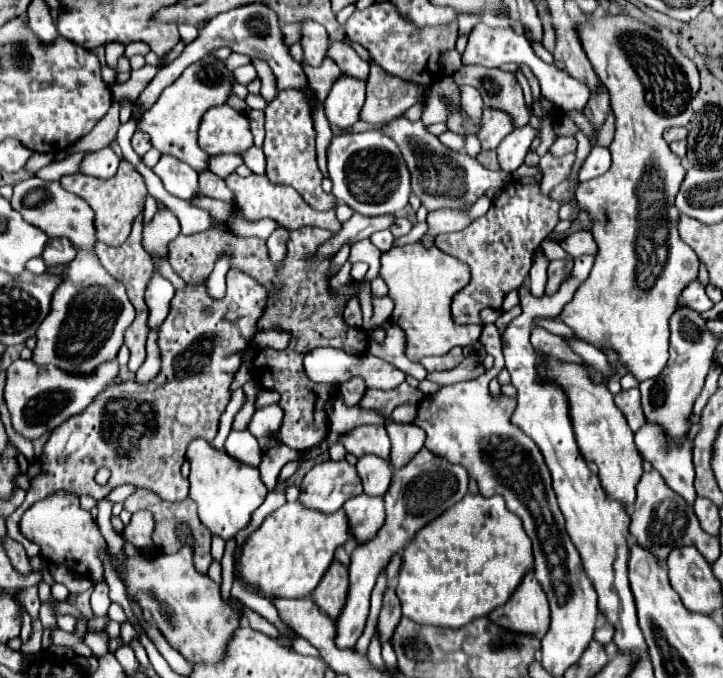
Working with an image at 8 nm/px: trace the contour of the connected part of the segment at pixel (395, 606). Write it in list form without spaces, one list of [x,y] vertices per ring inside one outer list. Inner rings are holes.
[[[394,587],[386,589],[384,593],[384,605],[380,611],[380,619],[378,619],[378,633],[380,633],[380,641],[388,641],[396,629],[396,625],[402,619],[402,611],[400,611],[400,599],[394,593]]]

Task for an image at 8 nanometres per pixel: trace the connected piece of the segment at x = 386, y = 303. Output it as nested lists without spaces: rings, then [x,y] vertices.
[[[372,295],[372,307],[374,307],[372,323],[374,323],[374,325],[380,325],[380,323],[384,323],[384,321],[390,319],[390,315],[392,315],[394,309],[394,303],[392,303],[392,299],[374,297],[374,295]]]

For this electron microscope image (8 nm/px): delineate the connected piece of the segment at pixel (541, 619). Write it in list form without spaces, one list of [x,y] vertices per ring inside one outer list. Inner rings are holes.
[[[534,573],[524,575],[514,595],[502,607],[494,609],[490,619],[498,621],[498,625],[506,629],[536,635],[538,639],[546,635],[550,627],[550,609],[546,593],[542,591]]]

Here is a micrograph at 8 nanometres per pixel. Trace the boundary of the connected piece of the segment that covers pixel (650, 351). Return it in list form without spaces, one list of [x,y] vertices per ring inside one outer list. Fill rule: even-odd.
[[[610,15],[588,17],[588,23],[582,25],[582,27],[578,27],[578,33],[580,33],[580,39],[582,39],[582,47],[584,47],[584,51],[586,51],[586,55],[588,55],[588,59],[590,59],[590,63],[592,63],[592,67],[594,67],[598,79],[606,85],[606,89],[608,89],[608,93],[610,93],[612,113],[614,113],[614,117],[616,117],[616,135],[614,135],[614,141],[612,141],[610,147],[608,147],[610,153],[612,153],[612,167],[608,169],[608,173],[604,173],[602,177],[596,177],[596,179],[592,179],[592,181],[580,183],[580,185],[576,187],[576,201],[578,201],[578,205],[580,205],[580,211],[586,211],[588,217],[592,219],[592,235],[594,235],[594,239],[596,239],[596,243],[598,243],[598,257],[596,257],[596,263],[594,263],[594,267],[592,267],[588,279],[582,283],[582,287],[578,287],[578,291],[576,291],[574,297],[572,297],[572,301],[566,303],[564,311],[562,311],[558,317],[560,317],[560,321],[564,321],[568,327],[572,327],[580,339],[588,341],[590,345],[602,349],[602,347],[606,347],[606,343],[610,343],[608,347],[612,347],[612,349],[620,355],[620,361],[628,365],[628,371],[634,373],[636,379],[644,381],[644,379],[656,377],[656,375],[662,371],[662,367],[666,367],[666,359],[668,359],[668,337],[670,337],[668,319],[670,319],[670,315],[676,311],[676,303],[678,303],[678,297],[680,297],[682,289],[684,289],[690,281],[694,281],[694,279],[698,277],[698,265],[700,265],[700,261],[698,261],[696,253],[692,251],[692,247],[686,245],[686,243],[682,243],[682,239],[680,239],[680,235],[678,235],[678,215],[680,215],[680,211],[678,211],[676,205],[674,205],[674,195],[678,193],[678,189],[680,189],[680,185],[682,185],[682,179],[684,179],[684,175],[686,175],[686,169],[682,167],[680,159],[670,151],[668,143],[666,143],[664,137],[662,137],[662,133],[664,133],[666,129],[678,127],[678,125],[688,125],[688,123],[690,123],[690,117],[692,117],[692,113],[694,113],[694,111],[692,111],[692,105],[690,105],[690,103],[692,103],[692,93],[690,93],[690,91],[698,91],[698,69],[696,69],[696,65],[678,49],[678,45],[666,41],[666,39],[662,37],[660,31],[656,31],[656,29],[652,29],[652,27],[648,27],[648,25],[644,25],[644,23],[636,21],[636,19],[632,19],[632,17],[628,17],[628,15],[616,15],[616,17],[610,17]],[[648,79],[652,79],[652,81],[650,81],[650,83],[652,83],[652,97],[660,97],[660,99],[662,99],[662,101],[660,101],[660,103],[662,103],[660,107],[658,107],[658,105],[652,105],[652,103],[648,101],[648,91],[646,91],[646,81],[648,81]]]

